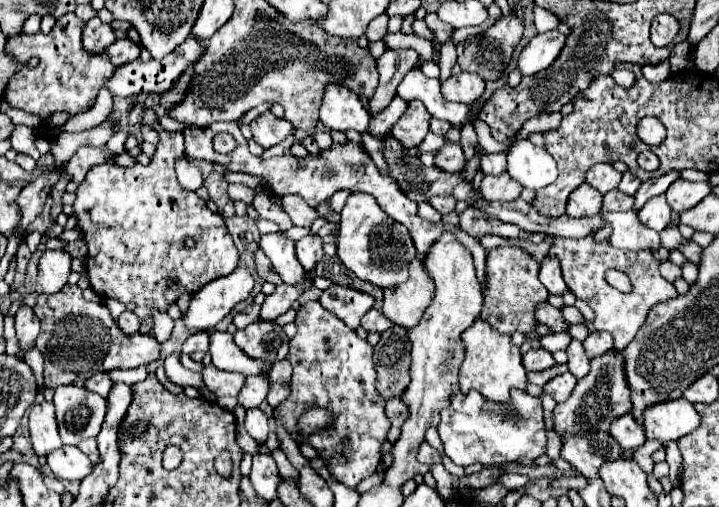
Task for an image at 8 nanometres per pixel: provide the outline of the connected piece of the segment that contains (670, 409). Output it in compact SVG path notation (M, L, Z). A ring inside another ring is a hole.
M678 398L648 406L642 414L642 422L648 440L656 438L666 444L670 440L680 440L682 436L698 428L700 418L694 406L686 402L686 398Z

